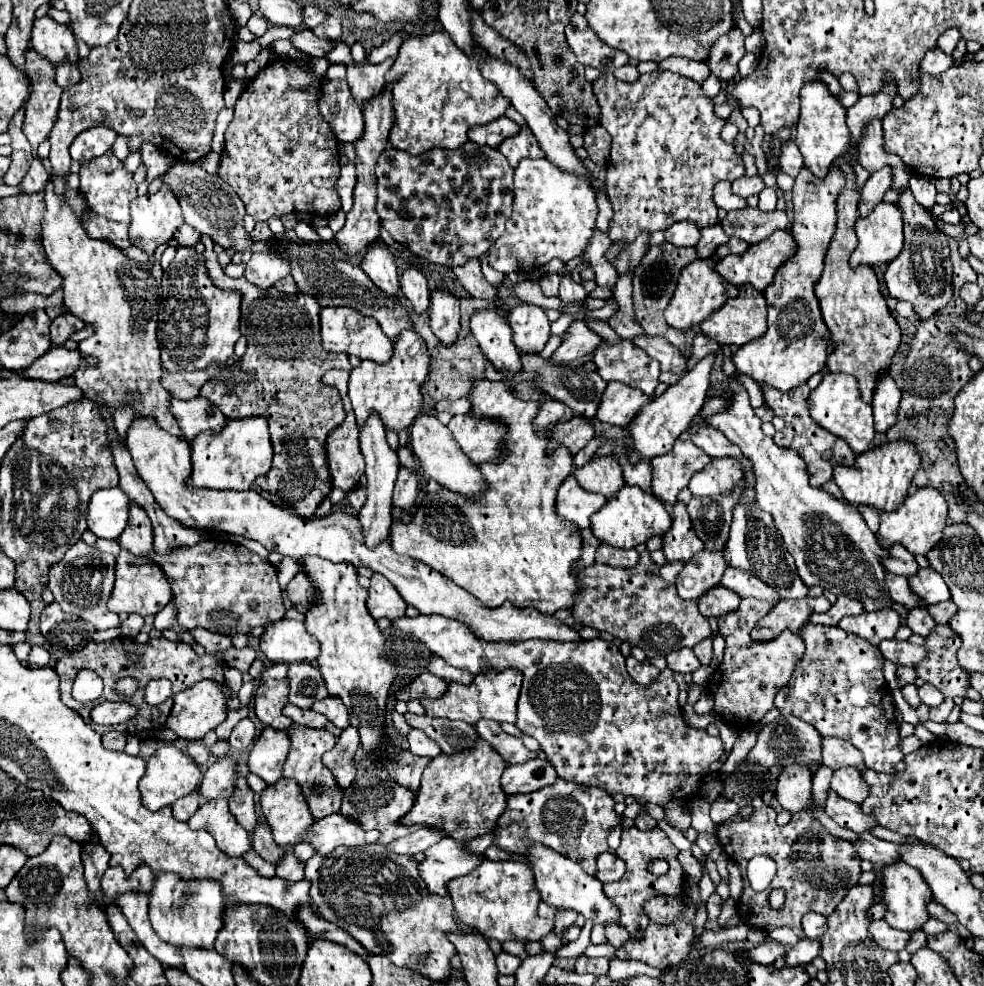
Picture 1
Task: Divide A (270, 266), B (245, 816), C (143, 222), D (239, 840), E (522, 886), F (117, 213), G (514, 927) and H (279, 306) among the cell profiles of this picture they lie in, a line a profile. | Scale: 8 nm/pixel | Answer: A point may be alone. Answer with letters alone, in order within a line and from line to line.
A
B
C
D
E G
F
H

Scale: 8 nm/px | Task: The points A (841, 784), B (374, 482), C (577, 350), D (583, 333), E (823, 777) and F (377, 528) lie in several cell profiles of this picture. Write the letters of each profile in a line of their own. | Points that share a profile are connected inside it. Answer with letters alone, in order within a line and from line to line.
A
B F
C D
E

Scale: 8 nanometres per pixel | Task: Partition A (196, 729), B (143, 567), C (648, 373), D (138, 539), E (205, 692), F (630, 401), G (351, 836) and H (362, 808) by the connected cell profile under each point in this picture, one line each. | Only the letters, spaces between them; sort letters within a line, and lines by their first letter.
A E
B
C
D
F
G
H

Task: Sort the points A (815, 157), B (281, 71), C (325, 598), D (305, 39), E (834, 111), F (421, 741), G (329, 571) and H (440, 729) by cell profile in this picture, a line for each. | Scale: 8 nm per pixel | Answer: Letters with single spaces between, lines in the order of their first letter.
A E
B
C G
D
F
H

